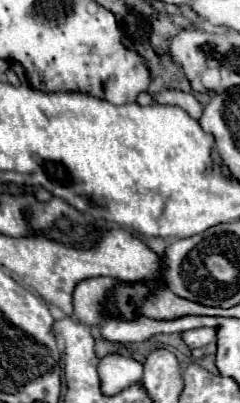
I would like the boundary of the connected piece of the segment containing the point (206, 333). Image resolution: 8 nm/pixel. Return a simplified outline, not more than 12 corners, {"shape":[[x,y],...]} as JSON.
{"shape":[[200,327],[182,333],[184,343],[204,347],[216,341],[214,327]]}

